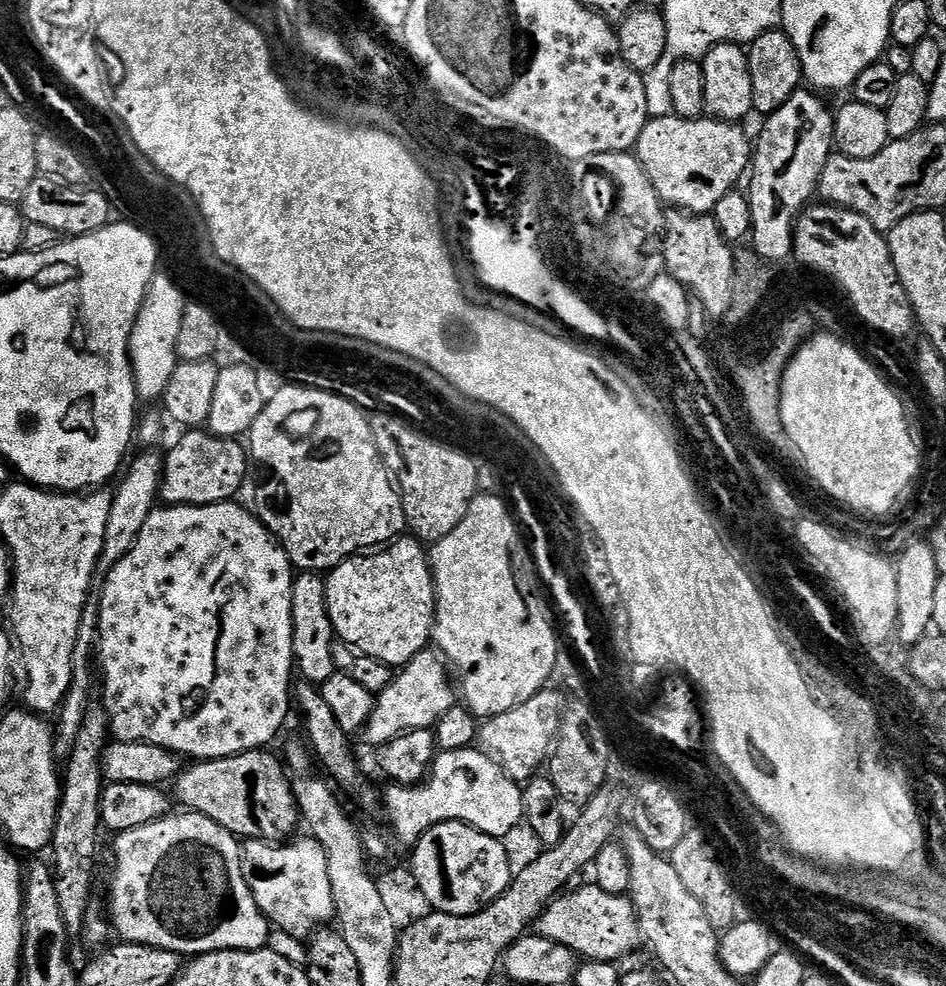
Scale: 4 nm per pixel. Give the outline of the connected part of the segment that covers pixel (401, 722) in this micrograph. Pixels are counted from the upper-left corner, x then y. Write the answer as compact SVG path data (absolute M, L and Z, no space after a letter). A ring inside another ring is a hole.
M425 650L403 665L393 675L390 686L376 696L374 706L368 723L362 729L362 737L373 749L380 749L386 742L398 738L406 730L414 728L435 729L436 724L457 703L458 696L454 691L454 684L448 681L444 673L446 664L435 651ZM453 692L453 693L452 693Z

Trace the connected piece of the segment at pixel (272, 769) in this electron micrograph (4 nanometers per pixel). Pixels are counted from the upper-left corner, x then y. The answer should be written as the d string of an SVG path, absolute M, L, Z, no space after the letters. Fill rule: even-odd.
M268 750L244 752L217 760L192 762L174 781L174 800L181 809L197 812L237 838L284 842L298 824L293 781Z

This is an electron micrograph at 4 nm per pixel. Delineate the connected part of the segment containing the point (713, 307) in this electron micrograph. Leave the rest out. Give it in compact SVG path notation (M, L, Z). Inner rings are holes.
M672 210L664 217L662 233L662 249L664 248L664 262L667 273L676 281L680 281L693 295L702 300L709 317L725 317L732 300L732 286L734 276L735 251L720 233L713 217L708 214L693 214Z

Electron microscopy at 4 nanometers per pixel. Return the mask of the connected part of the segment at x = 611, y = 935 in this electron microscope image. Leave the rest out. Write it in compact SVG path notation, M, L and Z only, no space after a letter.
M585 886L567 894L557 895L535 921L534 928L542 938L550 938L550 942L566 946L585 961L620 962L620 959L642 940L635 906L629 897L606 894L606 890L595 886Z

